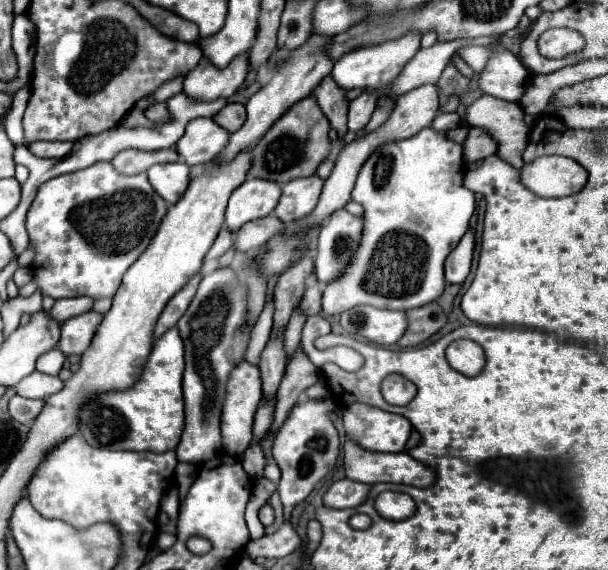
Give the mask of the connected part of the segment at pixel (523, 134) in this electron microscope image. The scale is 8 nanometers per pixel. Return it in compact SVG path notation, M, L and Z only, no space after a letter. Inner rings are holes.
M484 94L466 108L466 122L470 128L486 130L498 144L498 152L514 166L522 164L522 150L528 144L524 110L516 102L504 102Z

